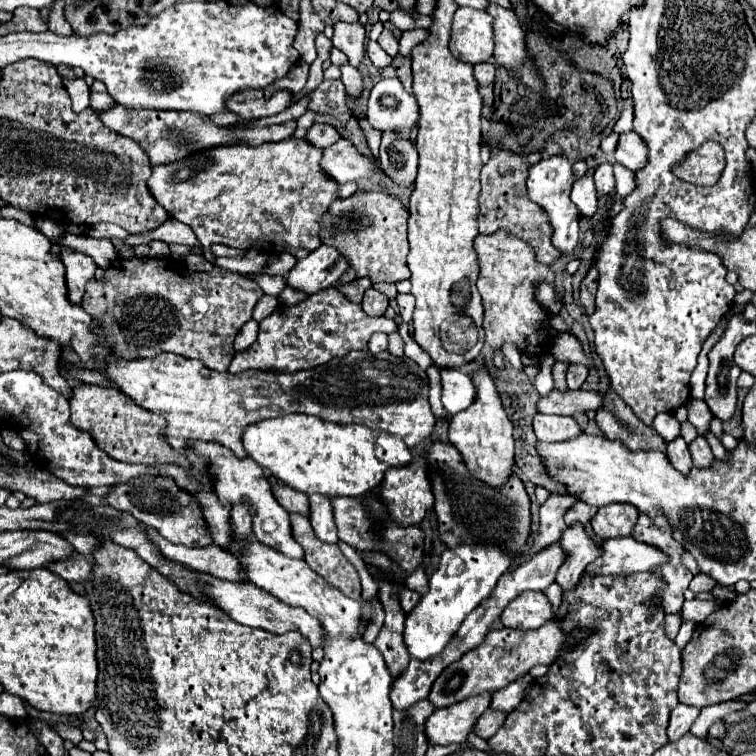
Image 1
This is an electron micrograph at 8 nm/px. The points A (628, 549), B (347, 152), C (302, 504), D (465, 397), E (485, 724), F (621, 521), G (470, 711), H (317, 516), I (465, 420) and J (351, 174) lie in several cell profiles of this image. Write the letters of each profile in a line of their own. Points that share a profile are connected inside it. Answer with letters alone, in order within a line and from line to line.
A
B J
C
D
E
F
G
H
I

